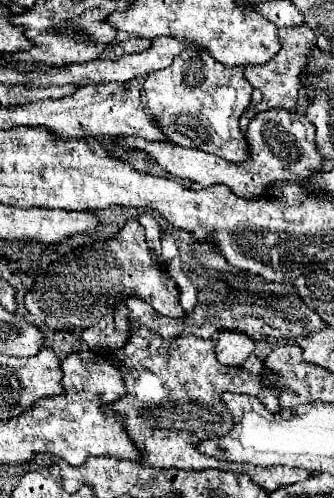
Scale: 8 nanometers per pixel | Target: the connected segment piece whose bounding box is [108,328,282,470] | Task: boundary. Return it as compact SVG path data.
M138 328L128 338L126 346L114 354L114 358L120 362L120 372L126 382L128 394L120 398L116 404L108 406L108 414L122 416L126 420L126 430L132 436L132 440L140 446L142 462L156 468L178 468L178 470L206 470L206 468L222 468L232 470L236 468L232 462L208 458L198 450L198 444L204 440L222 438L228 434L234 426L234 418L228 412L228 408L222 402L222 392L234 392L234 394L248 394L260 398L264 406L278 414L282 410L278 396L280 392L276 388L268 388L262 384L262 376L254 376L246 372L244 368L224 368L214 354L214 342L204 340L192 334L182 334L176 338L162 338L158 332L150 328Z

